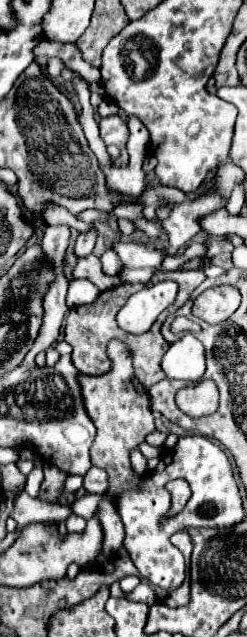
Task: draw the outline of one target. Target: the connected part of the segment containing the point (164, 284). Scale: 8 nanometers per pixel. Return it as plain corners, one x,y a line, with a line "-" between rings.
159,281
133,294
117,313
117,323
127,333
143,333
155,323
161,311
165,311
177,295
175,281

